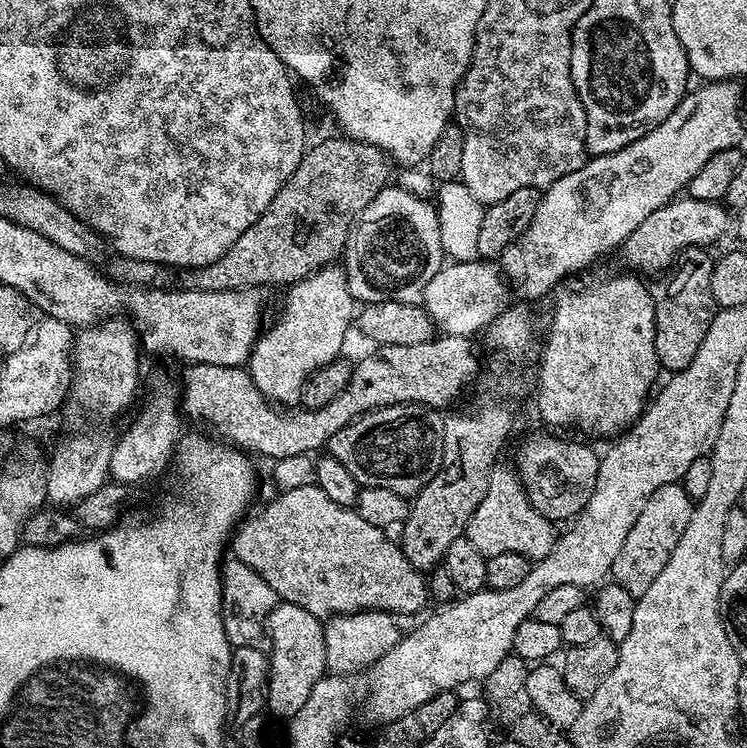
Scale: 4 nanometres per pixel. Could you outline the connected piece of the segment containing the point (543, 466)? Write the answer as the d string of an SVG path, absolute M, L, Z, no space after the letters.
M532 436L524 444L518 475L538 514L553 522L571 521L583 512L598 482L600 456L588 444L570 444L556 436Z

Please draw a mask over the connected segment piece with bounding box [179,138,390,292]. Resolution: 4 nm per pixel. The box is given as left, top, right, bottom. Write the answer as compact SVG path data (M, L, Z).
M320 140L309 147L298 162L294 174L286 178L282 190L274 194L274 202L266 206L264 213L214 262L201 268L185 268L179 273L181 289L189 292L221 292L222 290L238 290L240 288L263 289L264 284L284 284L291 286L318 270L335 265L344 255L346 238L352 229L352 223L374 202L374 198L389 187L390 157L378 146L367 144L361 140Z

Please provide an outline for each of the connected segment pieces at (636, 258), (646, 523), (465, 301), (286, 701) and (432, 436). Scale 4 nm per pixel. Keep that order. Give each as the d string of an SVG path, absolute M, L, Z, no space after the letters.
M677 198L666 206L654 210L634 234L626 237L618 256L629 264L636 274L644 272L660 272L671 269L674 261L685 248L702 248L712 246L712 243L730 228L730 212L723 203L715 200L694 200Z
M683 483L667 484L654 494L642 506L642 514L638 514L638 522L630 526L630 534L626 534L626 542L622 542L622 550L614 562L611 575L615 583L620 584L630 594L640 597L643 592L650 590L650 582L662 574L662 566L674 554L674 546L678 546L678 538L682 538L682 530L686 530L686 522L690 522L690 514L694 502L686 494Z
M477 258L460 263L448 262L426 286L422 307L432 319L433 325L445 336L475 337L487 328L499 312L503 312L508 300L508 284L496 268L491 268L489 261Z
M280 602L268 616L266 631L270 637L266 708L276 716L290 718L298 714L298 710L302 710L306 698L310 698L310 690L314 690L316 683L326 674L328 659L324 624L321 617L310 614L310 610Z
M395 404L385 408L373 408L371 412L364 413L354 422L342 426L334 438L326 446L327 451L334 457L337 464L346 466L350 474L363 487L389 488L399 496L411 498L438 474L442 462L442 416L435 408L425 408L422 404Z

